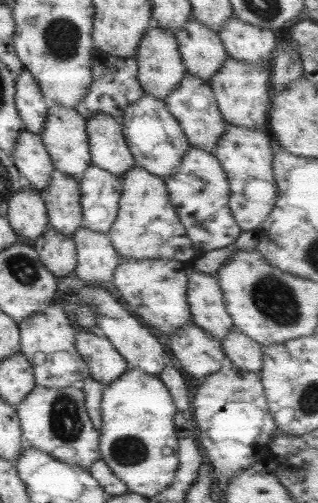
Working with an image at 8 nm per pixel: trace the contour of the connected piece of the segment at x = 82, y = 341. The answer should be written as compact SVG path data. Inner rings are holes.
M80 328L78 333L75 331L75 349L87 363L94 383L103 388L127 372L125 358L98 331L85 328Z

